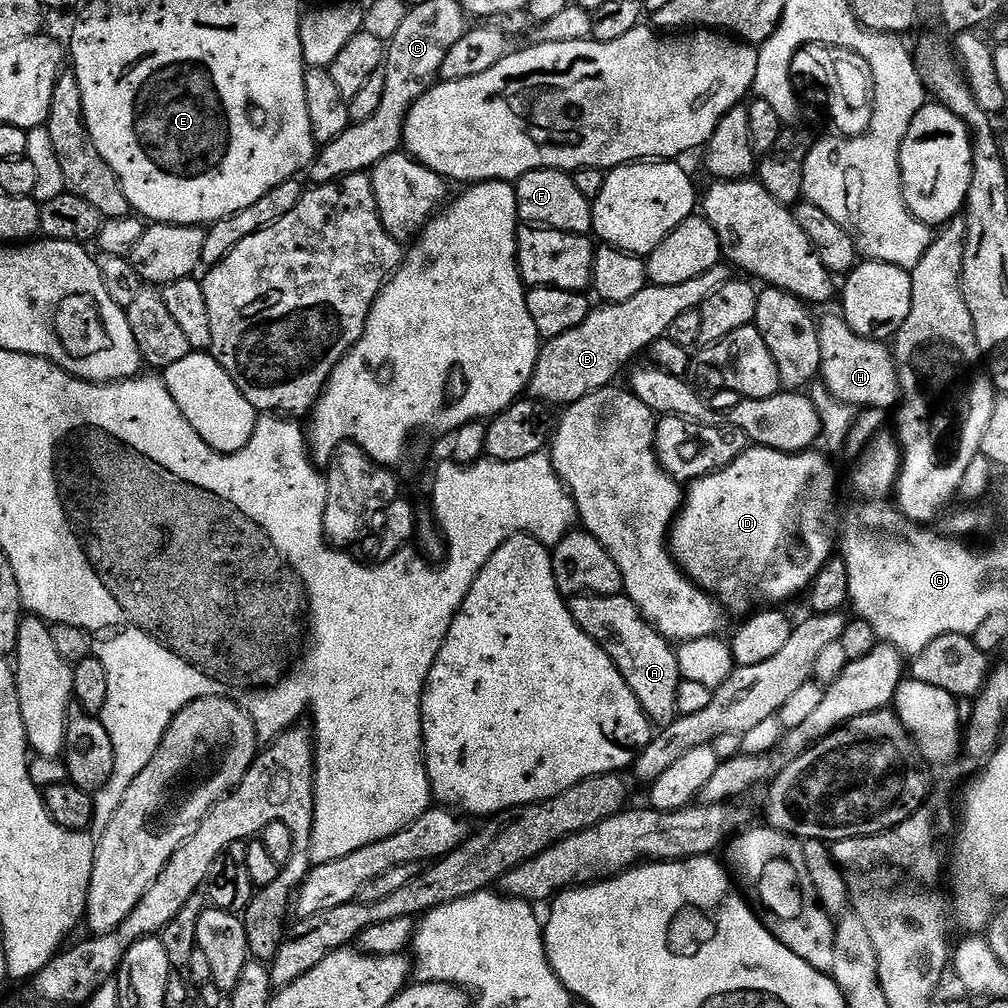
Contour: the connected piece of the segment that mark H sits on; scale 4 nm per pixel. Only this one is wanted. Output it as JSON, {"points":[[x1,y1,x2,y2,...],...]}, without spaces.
{"points":[[836,314,819,321,818,346,822,346,819,379,835,400,851,404,856,410,892,410,897,407,900,383,896,373,896,358,887,343,854,334,843,315]]}

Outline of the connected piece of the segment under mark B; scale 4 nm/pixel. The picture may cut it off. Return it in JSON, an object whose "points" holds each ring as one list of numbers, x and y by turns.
{"points":[[721,262,706,270,706,274,698,274,698,278,690,278,687,282,675,286,649,284,638,290,630,302,601,303,600,308,593,307,582,326,574,326,574,330,566,330,566,334,558,334,558,338,543,341,527,395,548,406,567,406,586,398,586,394,609,387,615,381,612,379,639,352,647,353,654,342,667,336,670,326,682,314,702,307,706,298,729,278,729,265]]}

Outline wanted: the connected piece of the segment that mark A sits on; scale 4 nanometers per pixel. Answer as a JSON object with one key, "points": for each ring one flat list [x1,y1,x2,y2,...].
{"points":[[623,594,574,596,568,600,568,609,576,625,612,659,622,678,626,678,626,686,638,698,650,723,662,729,676,721,678,686,682,679,676,648,645,622,631,598]]}

